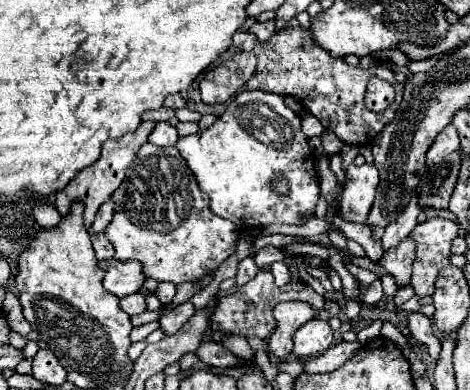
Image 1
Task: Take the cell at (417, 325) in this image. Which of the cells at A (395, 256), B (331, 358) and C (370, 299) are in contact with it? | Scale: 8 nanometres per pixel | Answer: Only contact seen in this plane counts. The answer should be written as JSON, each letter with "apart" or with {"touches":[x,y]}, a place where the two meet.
{"A":"apart","B":"apart","C":"apart"}

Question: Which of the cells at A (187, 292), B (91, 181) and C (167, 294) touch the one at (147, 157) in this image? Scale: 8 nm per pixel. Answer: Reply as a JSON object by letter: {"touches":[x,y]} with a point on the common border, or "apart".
{"A":{"touches":[185,281]},"B":{"touches":[126,170]},"C":{"touches":[169,281]}}

